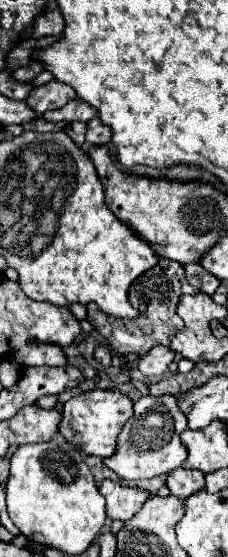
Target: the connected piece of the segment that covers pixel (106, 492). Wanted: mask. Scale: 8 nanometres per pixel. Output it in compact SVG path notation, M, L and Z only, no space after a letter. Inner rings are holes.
M114 480L100 482L100 494L106 498L106 514L112 520L130 520L142 504L150 498L150 492L136 486L124 486Z

